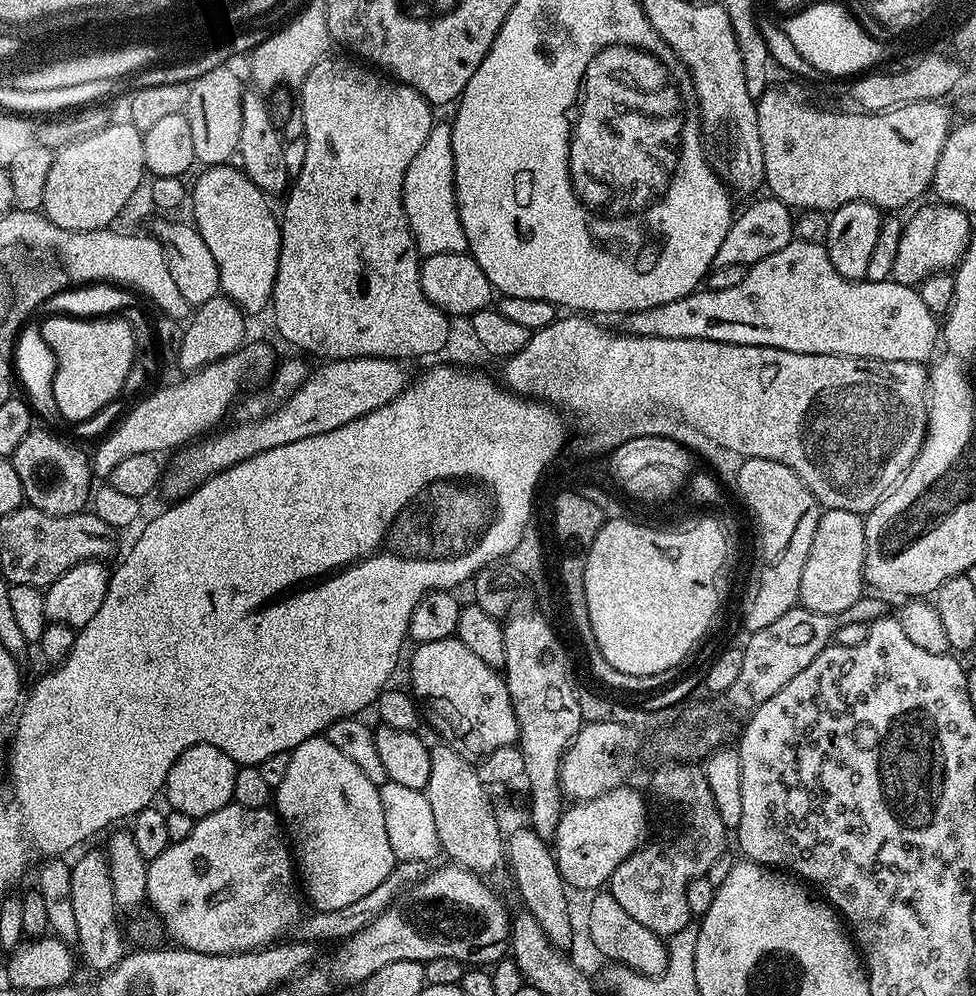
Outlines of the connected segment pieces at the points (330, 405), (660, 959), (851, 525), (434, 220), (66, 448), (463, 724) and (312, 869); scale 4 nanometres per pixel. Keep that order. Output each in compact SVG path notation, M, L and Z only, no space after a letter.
M350 358L321 365L321 368L313 367L307 378L277 403L280 405L273 412L272 409L265 411L264 415L247 419L246 424L237 428L181 447L176 454L180 456L173 455L173 460L169 464L167 461L163 469L162 492L172 496L168 498L188 496L217 472L238 466L238 462L246 462L246 458L254 458L254 454L274 450L274 446L290 446L290 442L302 442L302 438L310 438L314 434L338 430L338 426L346 426L346 422L354 422L386 406L404 393L410 383L410 376L404 373L405 365L398 360Z
M597 891L586 914L586 932L591 944L604 956L623 967L632 968L646 976L658 976L668 964L668 949L665 941L634 921L619 905L611 891Z
M850 510L821 511L818 530L814 530L814 543L810 546L810 558L806 558L806 566L802 570L800 583L799 607L814 610L818 614L837 616L842 610L854 606L858 598L865 595L864 551L866 550L866 534L864 533L864 516Z
M433 123L430 134L426 134L422 150L418 150L414 162L406 166L402 202L421 257L468 252L466 234L462 230L462 218L458 218L456 209L451 123Z
M40 426L18 442L18 450L10 457L18 479L22 481L25 501L31 507L42 510L51 516L69 516L75 512L83 512L89 507L94 491L94 473L89 453L67 444L60 436Z
M455 638L416 644L413 649L412 661L408 664L408 676L412 679L410 691L422 705L426 724L440 735L437 737L443 743L469 758L483 758L486 754L498 750L498 746L517 743L516 735L521 735L522 729L516 721L506 682L497 669L486 666L482 658L478 658L461 640Z
M323 735L312 736L292 749L290 766L282 782L274 790L274 811L290 837L290 848L294 853L294 864L302 881L306 900L317 912L342 910L350 902L358 902L362 894L370 894L391 874L398 861L394 850L390 850L390 838L386 838L386 818L382 814L380 789L346 754L342 754Z

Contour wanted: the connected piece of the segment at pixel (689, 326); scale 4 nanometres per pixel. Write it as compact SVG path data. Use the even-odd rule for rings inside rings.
M793 240L778 250L777 254L770 254L769 258L764 258L758 263L751 265L748 269L746 278L738 286L729 286L727 290L697 290L689 296L678 298L674 302L666 302L662 306L654 306L646 310L629 312L623 317L623 331L630 336L653 336L654 338L682 338L683 340L713 340L723 344L734 345L758 345L760 348L776 348L790 350L792 353L802 354L822 354L823 356L846 356L862 357L866 360L878 361L914 361L916 363L927 363L931 356L937 351L940 344L940 324L935 313L926 306L913 286L898 283L894 278L887 280L848 280L842 278L838 270L834 269L834 264L830 262L829 252L825 250L823 243L819 241L810 242L808 240Z

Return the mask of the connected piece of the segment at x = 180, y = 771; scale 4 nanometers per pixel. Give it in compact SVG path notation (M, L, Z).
M190 746L177 758L174 766L170 766L170 774L162 789L163 795L168 795L167 807L182 814L190 814L193 818L209 816L214 814L214 810L222 810L233 803L237 767L230 757L218 750L218 746Z

